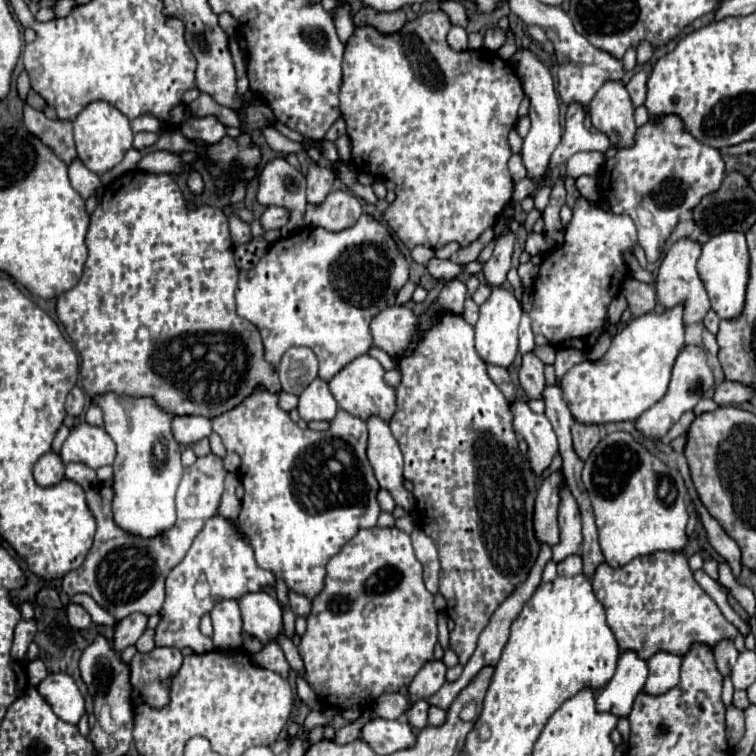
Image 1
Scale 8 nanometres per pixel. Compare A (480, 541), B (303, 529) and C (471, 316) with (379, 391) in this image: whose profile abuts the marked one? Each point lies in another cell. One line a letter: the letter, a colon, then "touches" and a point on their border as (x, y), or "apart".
A: touches (395, 405)
B: touches (351, 414)
C: apart

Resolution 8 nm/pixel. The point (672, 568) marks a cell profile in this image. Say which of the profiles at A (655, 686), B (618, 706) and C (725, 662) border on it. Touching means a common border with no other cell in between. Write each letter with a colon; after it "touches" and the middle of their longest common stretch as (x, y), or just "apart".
A: touches (665, 651)
B: touches (636, 652)
C: touches (731, 639)

